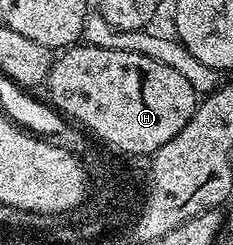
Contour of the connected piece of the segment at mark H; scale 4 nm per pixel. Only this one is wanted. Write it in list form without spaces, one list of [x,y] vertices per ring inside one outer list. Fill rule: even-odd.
[[[84,42],[66,48],[60,55],[63,56],[60,59],[58,56],[52,62],[45,84],[46,90],[51,90],[50,106],[80,128],[86,129],[96,140],[104,139],[108,144],[103,143],[108,148],[116,147],[127,155],[150,156],[180,134],[195,113],[197,92],[189,81],[185,81],[185,77],[181,77],[181,73],[169,69],[169,65],[161,65],[141,53],[101,49]]]

